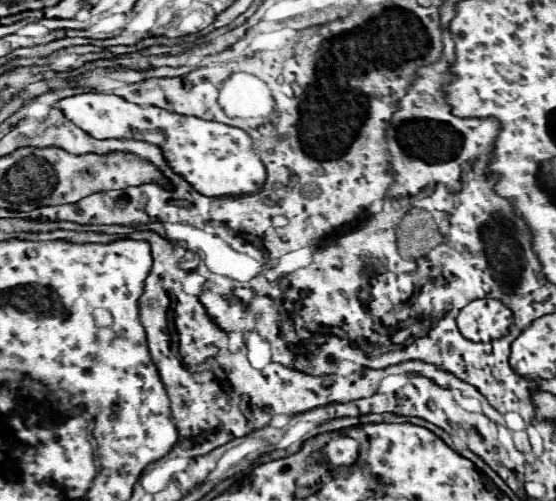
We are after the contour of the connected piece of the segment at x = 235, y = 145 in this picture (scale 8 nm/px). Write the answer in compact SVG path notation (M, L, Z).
M82 93L66 97L60 99L56 107L62 109L62 113L74 125L96 139L140 139L160 145L172 169L180 173L202 195L250 195L258 193L266 179L266 167L252 151L250 135L238 127L172 113L154 105L142 107L118 95L102 93Z

